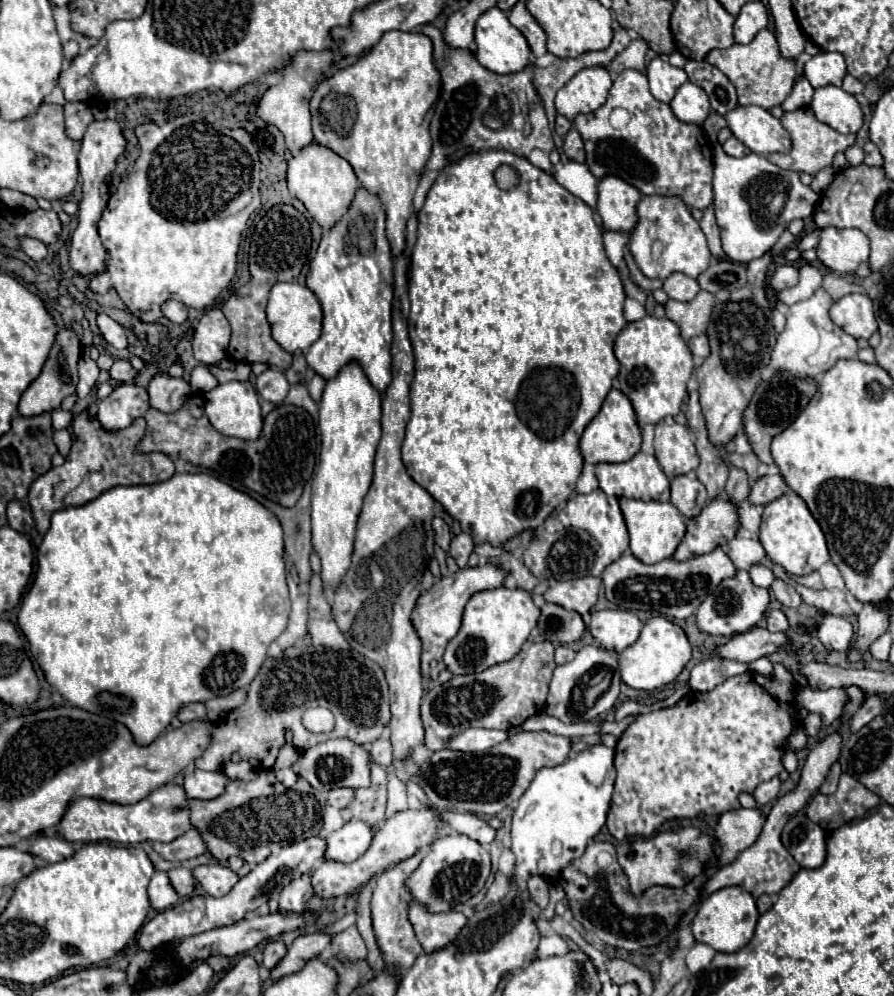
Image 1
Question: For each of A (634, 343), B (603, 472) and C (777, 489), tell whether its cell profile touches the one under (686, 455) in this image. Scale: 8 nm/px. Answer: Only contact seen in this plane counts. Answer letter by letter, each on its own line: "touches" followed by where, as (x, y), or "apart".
A: touches (663, 420)
B: touches (660, 465)
C: apart

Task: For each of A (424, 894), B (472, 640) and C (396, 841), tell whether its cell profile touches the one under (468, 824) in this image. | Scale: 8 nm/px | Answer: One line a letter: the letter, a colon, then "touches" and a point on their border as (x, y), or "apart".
A: touches (469, 838)
B: apart
C: touches (441, 820)

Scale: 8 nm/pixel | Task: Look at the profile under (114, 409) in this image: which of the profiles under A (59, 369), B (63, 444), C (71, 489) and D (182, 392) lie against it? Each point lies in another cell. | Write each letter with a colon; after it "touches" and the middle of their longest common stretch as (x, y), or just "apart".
A: apart
B: apart
C: touches (116, 430)
D: touches (148, 398)

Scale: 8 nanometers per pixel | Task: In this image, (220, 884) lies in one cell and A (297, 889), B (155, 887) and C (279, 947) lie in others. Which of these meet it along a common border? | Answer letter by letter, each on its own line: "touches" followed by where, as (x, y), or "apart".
A: apart
B: apart
C: apart

